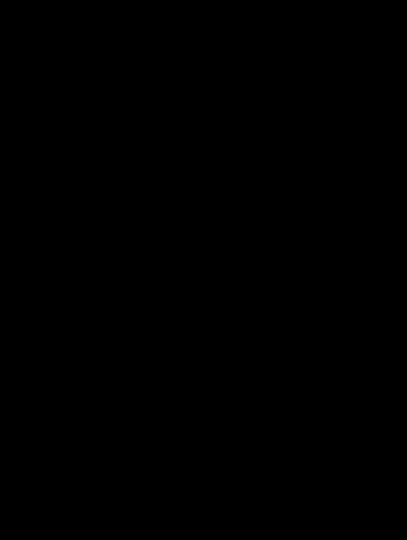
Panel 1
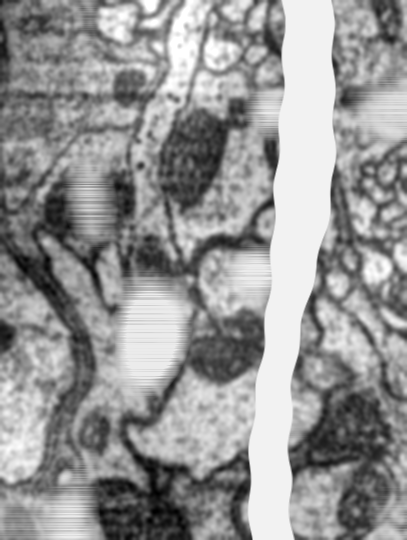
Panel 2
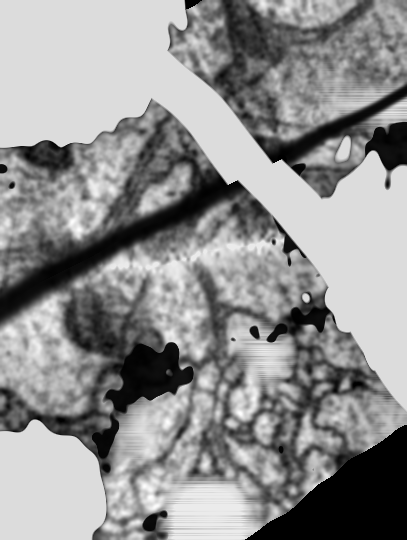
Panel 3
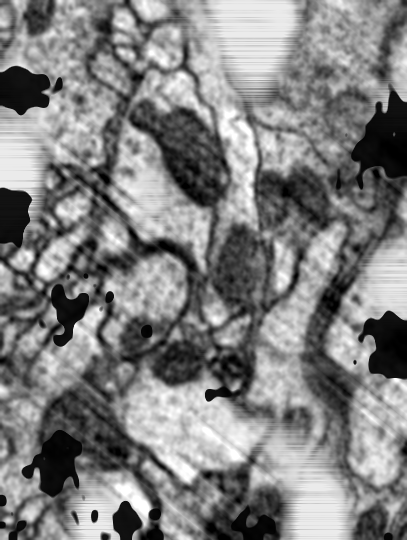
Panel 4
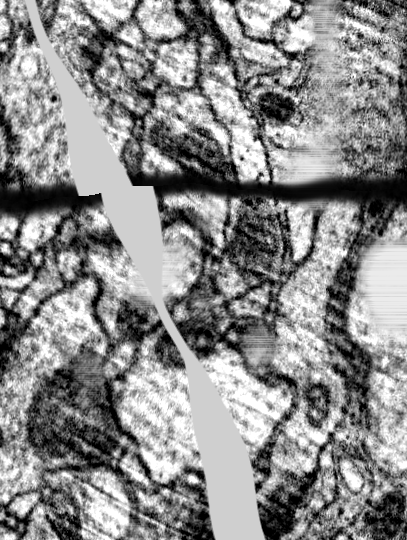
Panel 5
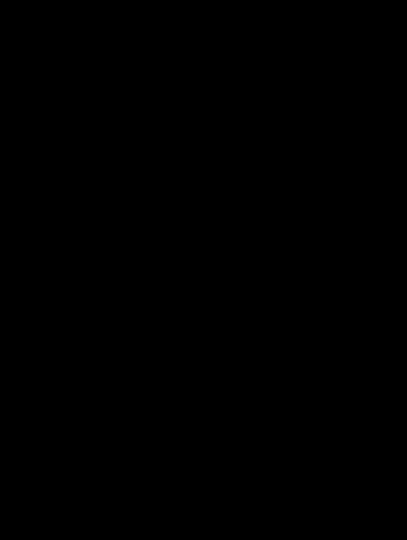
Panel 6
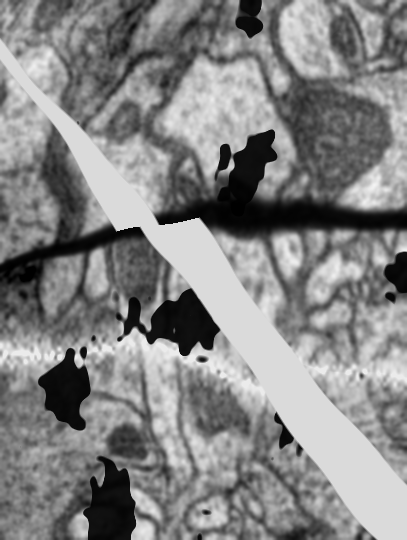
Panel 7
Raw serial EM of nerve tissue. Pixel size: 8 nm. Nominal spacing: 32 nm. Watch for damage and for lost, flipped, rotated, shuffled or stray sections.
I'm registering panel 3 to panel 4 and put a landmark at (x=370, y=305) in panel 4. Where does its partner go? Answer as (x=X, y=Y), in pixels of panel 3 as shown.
(x=99, y=169)

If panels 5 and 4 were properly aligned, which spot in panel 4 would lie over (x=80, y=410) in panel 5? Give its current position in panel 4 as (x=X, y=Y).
(x=88, y=422)

